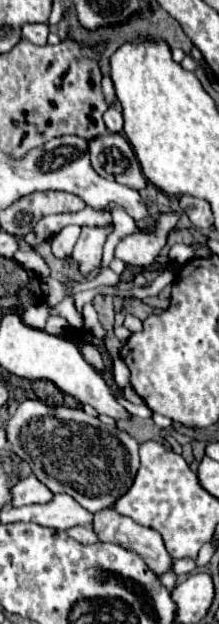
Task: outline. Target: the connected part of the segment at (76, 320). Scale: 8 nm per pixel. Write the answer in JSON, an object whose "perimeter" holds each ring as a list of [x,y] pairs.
{"perimeter":[[[68,296],[66,300],[62,300],[56,308],[50,308],[50,312],[52,314],[60,314],[62,318],[66,318],[68,322],[70,322],[70,326],[74,326],[74,328],[82,328],[82,316],[76,312],[76,308],[74,308],[74,302],[72,302],[72,296]]]}

